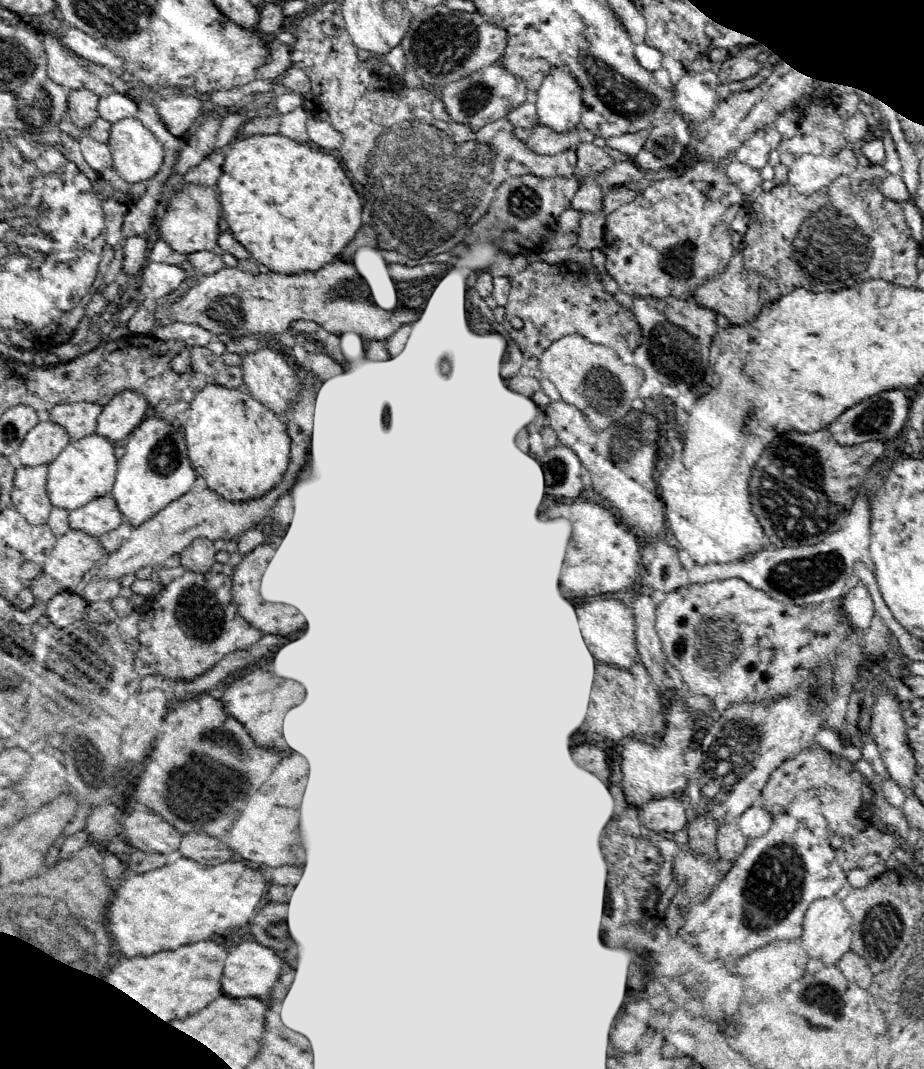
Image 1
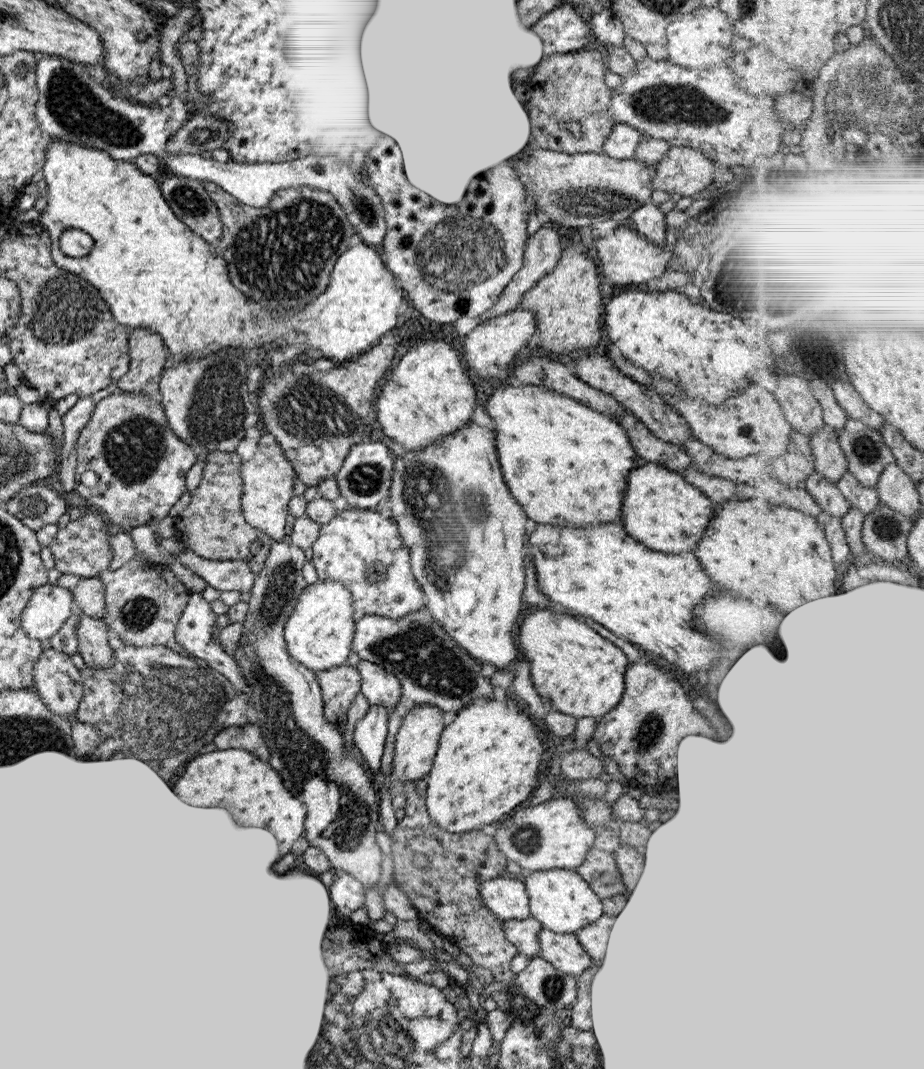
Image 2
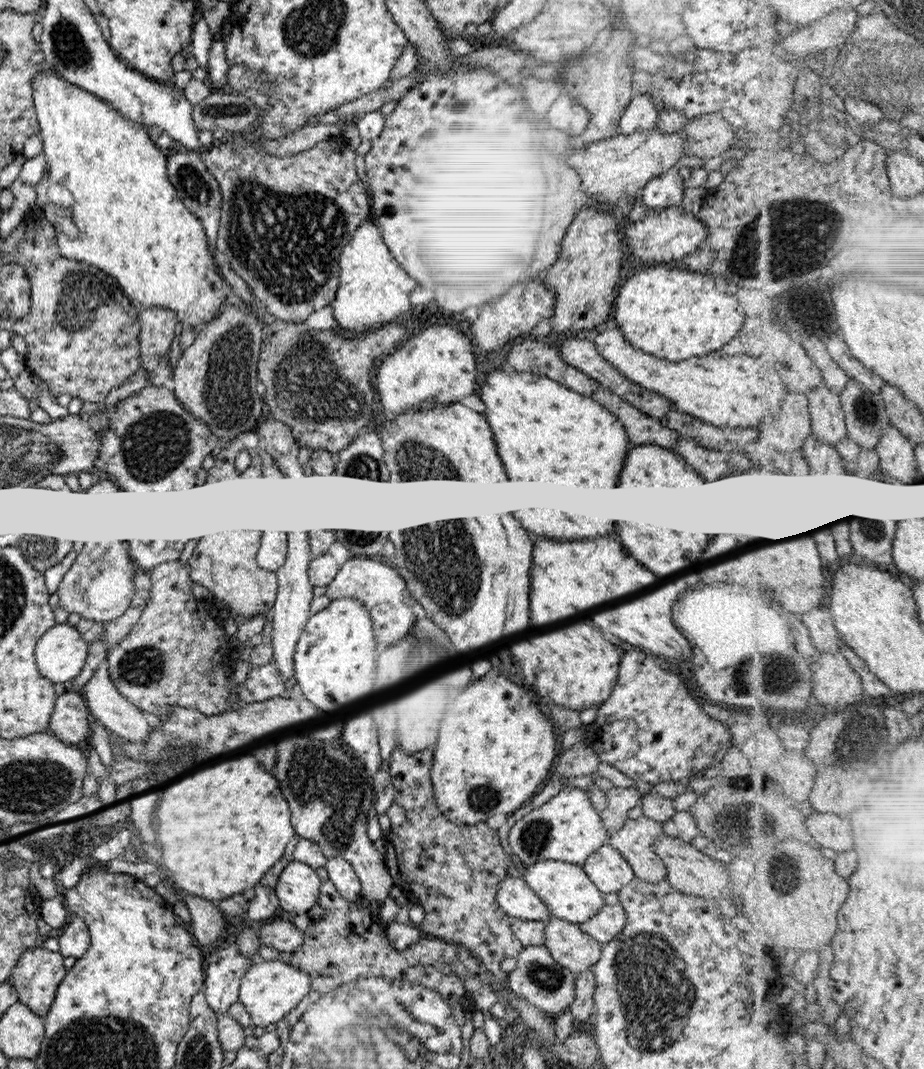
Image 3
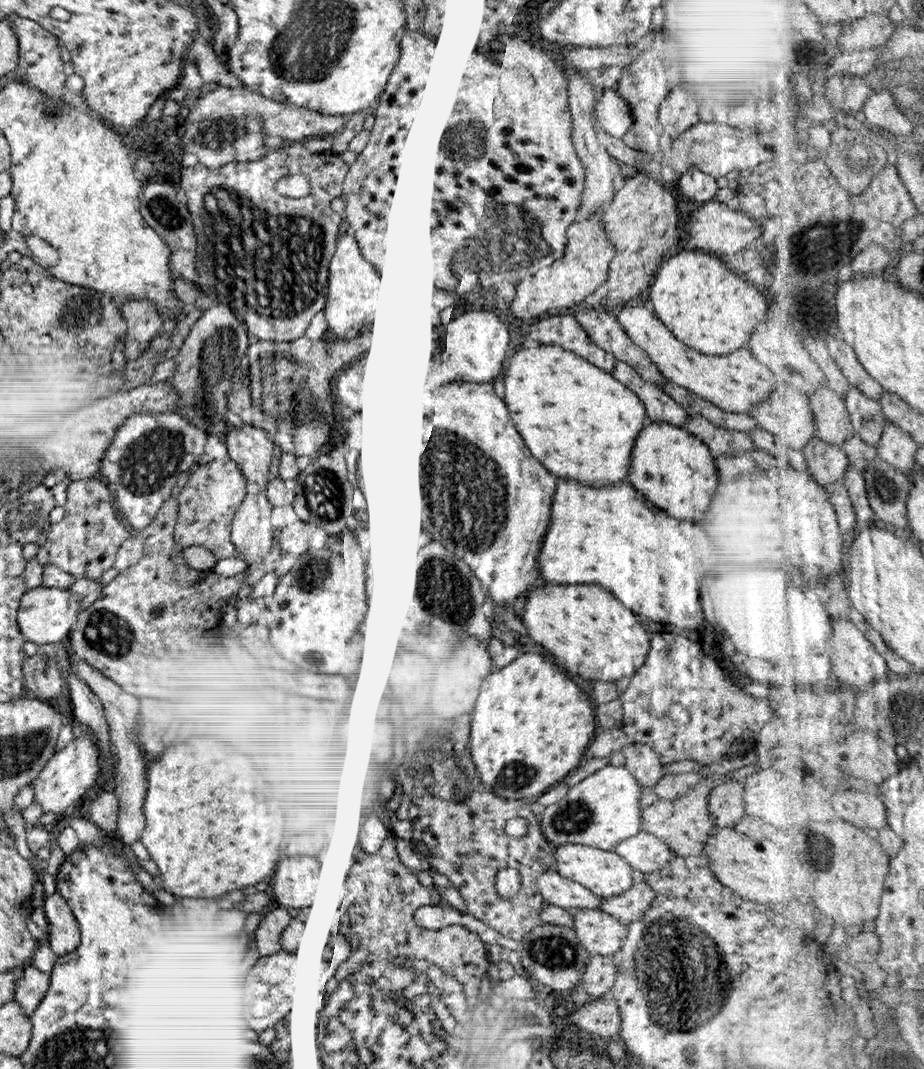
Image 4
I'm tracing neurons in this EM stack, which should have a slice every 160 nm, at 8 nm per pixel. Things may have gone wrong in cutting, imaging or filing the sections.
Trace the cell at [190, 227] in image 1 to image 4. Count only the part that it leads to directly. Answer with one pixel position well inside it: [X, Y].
[297, 883]

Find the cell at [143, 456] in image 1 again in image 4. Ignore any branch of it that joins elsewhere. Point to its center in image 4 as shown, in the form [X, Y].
[602, 809]

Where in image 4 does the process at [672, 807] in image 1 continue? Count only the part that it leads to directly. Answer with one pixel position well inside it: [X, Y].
[693, 184]

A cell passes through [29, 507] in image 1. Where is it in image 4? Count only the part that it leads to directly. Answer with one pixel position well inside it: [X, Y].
[629, 906]

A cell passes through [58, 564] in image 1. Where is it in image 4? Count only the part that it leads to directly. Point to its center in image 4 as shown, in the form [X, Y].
[682, 824]

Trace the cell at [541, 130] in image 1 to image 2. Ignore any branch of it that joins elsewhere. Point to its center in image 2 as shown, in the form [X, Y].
[92, 632]

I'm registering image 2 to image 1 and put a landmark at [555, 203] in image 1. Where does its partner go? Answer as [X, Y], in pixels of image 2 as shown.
[121, 582]

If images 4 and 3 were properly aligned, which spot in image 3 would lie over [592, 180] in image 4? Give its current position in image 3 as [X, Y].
[561, 184]

